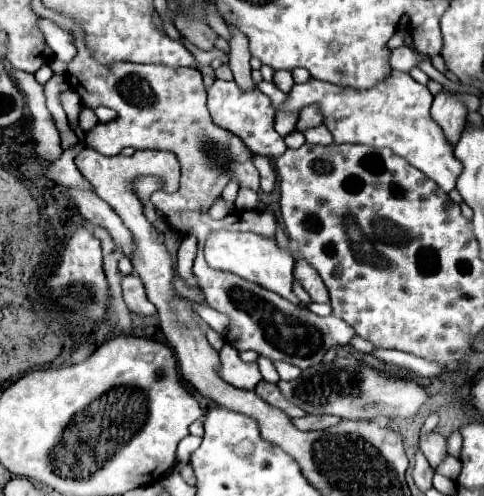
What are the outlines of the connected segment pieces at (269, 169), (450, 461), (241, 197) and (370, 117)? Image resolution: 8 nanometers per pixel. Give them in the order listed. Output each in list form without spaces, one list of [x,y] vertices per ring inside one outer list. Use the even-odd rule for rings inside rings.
[[[257,154],[254,156],[254,165],[260,174],[261,189],[266,193],[271,193],[277,181],[277,173],[271,158]]]
[[[446,455],[444,461],[436,467],[436,473],[448,477],[448,479],[456,479],[458,477],[458,471],[460,471],[460,461],[454,459],[452,455]]]
[[[240,189],[238,191],[238,199],[236,199],[236,209],[238,211],[248,211],[248,209],[256,209],[258,205],[258,195],[250,189]]]
[[[392,71],[392,75],[372,89],[346,89],[330,85],[318,79],[310,79],[302,85],[294,85],[288,93],[286,103],[278,107],[274,127],[286,137],[296,129],[296,119],[302,105],[318,105],[324,117],[324,125],[334,137],[334,143],[362,143],[372,147],[388,147],[396,155],[404,157],[410,165],[420,169],[426,177],[436,181],[446,193],[456,185],[458,175],[462,173],[462,163],[454,157],[454,147],[450,147],[440,125],[430,115],[432,93],[426,85],[416,83],[408,73]]]

